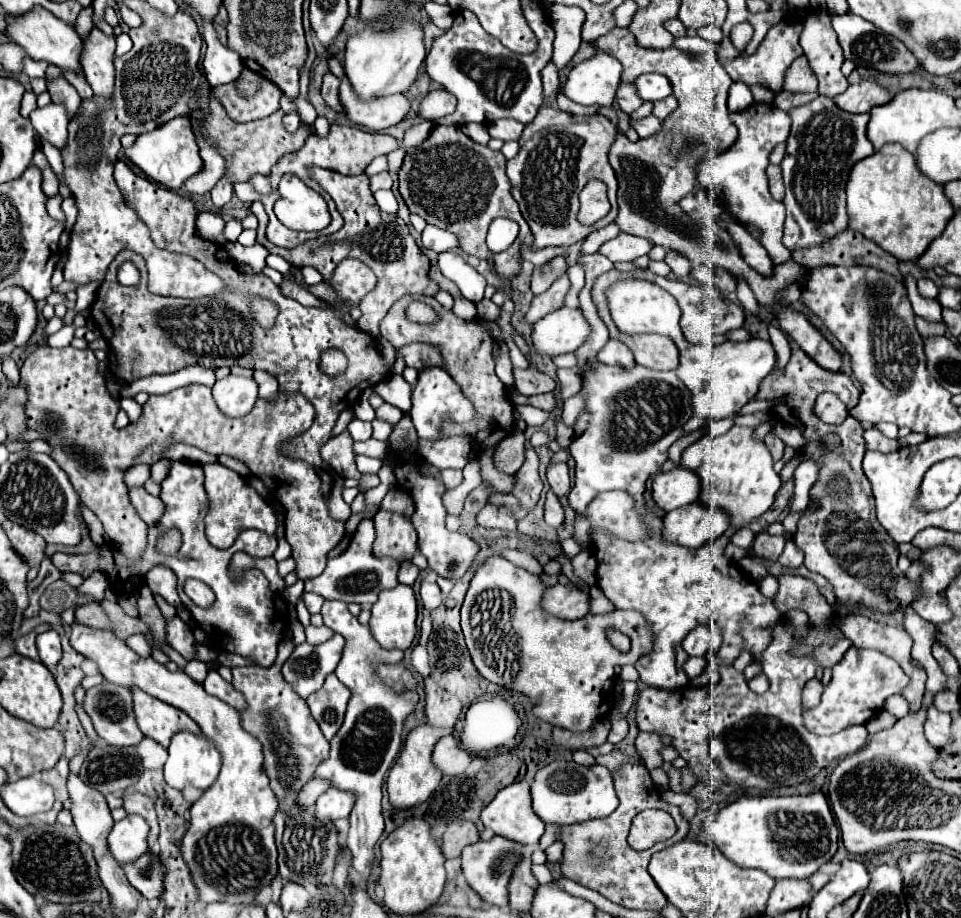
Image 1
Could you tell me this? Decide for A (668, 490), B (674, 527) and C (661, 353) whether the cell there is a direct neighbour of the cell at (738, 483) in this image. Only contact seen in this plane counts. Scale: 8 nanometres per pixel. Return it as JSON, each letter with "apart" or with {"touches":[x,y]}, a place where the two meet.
{"A":{"touches":[697,477]},"B":{"touches":[716,509]},"C":"apart"}

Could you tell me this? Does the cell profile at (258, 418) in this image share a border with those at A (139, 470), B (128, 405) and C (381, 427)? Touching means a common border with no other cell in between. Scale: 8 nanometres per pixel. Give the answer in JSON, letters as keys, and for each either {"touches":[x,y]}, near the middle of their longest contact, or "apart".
{"A":{"touches":[130,467]},"B":{"touches":[139,416]},"C":"apart"}

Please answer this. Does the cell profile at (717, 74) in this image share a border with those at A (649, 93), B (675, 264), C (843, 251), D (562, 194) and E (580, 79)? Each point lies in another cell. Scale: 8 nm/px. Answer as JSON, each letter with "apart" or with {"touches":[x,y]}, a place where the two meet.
{"A":{"touches":[659,73]},"B":{"touches":[681,254]},"C":{"touches":[798,263]},"D":{"touches":[608,151]},"E":{"touches":[613,57]}}

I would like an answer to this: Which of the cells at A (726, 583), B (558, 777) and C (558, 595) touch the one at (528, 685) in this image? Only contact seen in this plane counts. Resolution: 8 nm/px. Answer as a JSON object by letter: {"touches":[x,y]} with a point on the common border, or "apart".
{"A":{"touches":[647,625]},"B":"apart","C":{"touches":[554,615]}}

